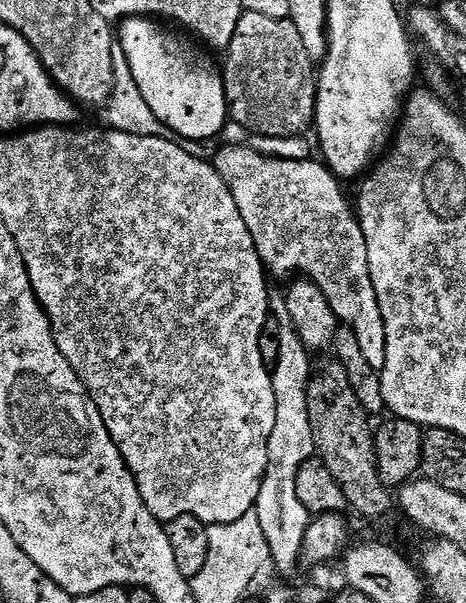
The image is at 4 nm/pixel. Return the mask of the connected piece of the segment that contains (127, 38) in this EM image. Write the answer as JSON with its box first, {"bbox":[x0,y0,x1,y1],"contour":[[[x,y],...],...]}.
{"bbox":[118,16,230,142],"contour":[[[147,16],[125,18],[119,23],[118,45],[126,52],[134,84],[138,84],[142,100],[150,104],[150,112],[154,112],[157,123],[161,127],[169,126],[173,135],[181,134],[176,136],[192,142],[219,139],[230,121],[224,75],[217,63],[215,66],[208,59],[207,49],[201,48],[191,37],[175,34],[167,28],[172,29]]]}

